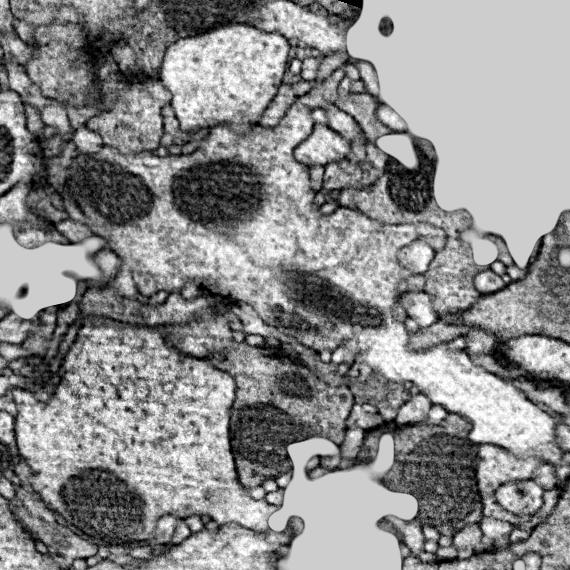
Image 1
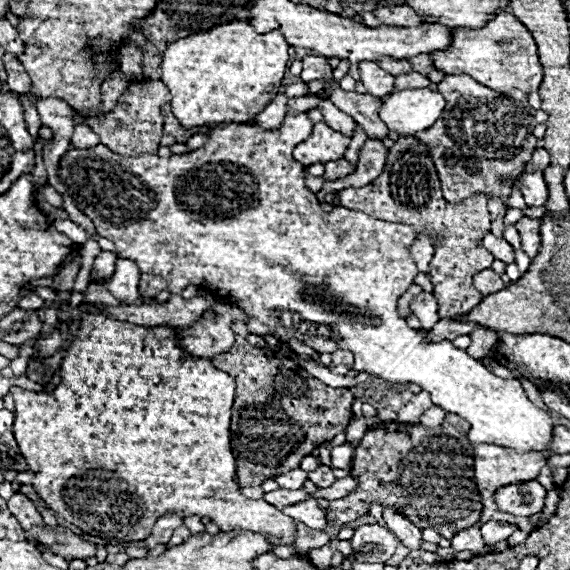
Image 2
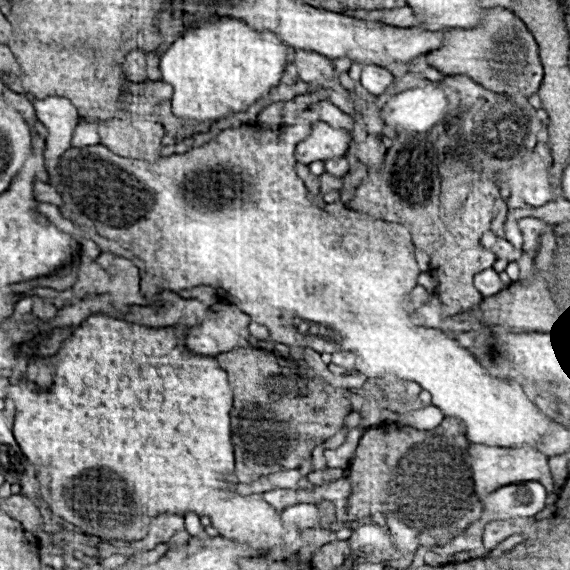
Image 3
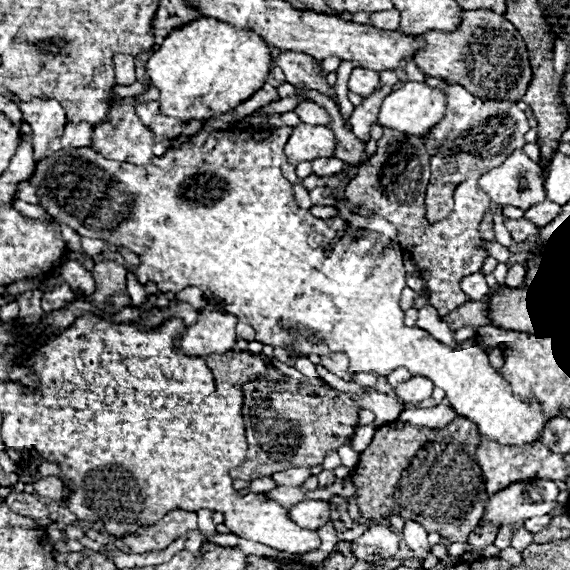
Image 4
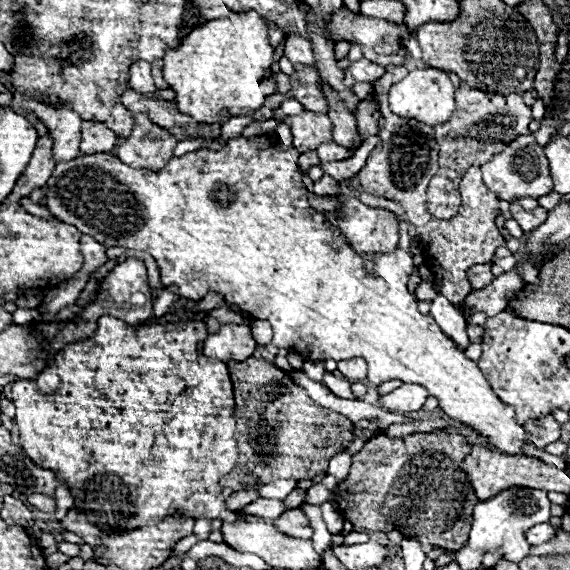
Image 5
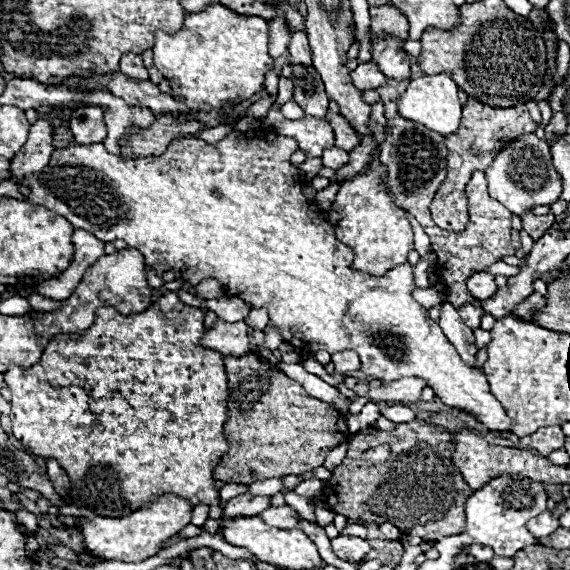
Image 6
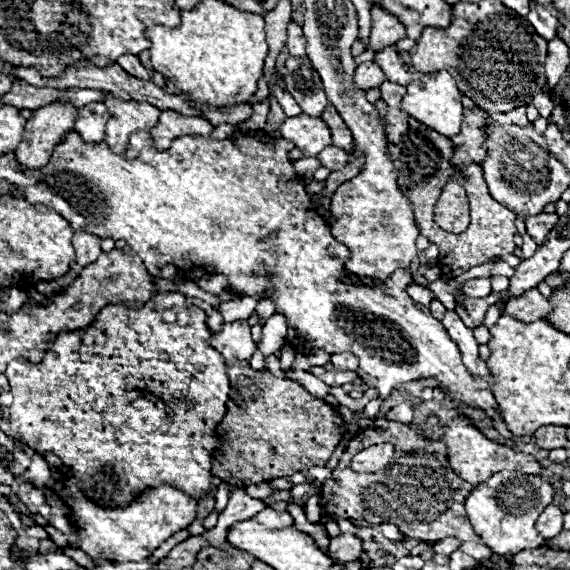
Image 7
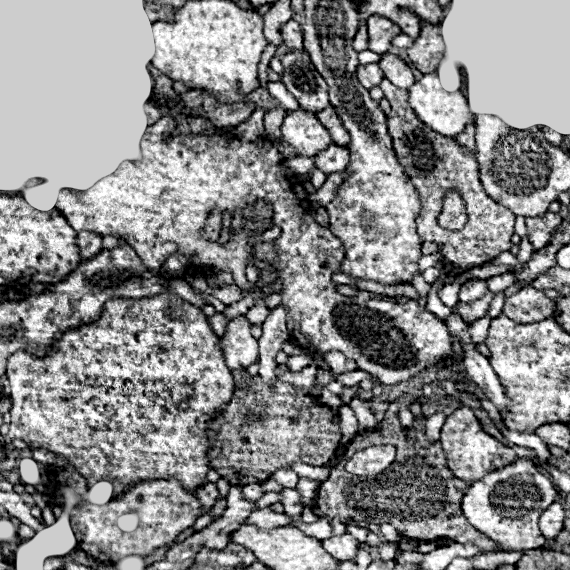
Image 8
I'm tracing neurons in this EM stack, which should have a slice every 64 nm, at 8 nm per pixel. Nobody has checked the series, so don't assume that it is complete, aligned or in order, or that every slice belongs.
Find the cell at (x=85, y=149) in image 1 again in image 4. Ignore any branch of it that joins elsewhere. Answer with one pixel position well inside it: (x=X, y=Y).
(x=77, y=135)

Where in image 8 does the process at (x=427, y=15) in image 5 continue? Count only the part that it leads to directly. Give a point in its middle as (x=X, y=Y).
(x=409, y=1)

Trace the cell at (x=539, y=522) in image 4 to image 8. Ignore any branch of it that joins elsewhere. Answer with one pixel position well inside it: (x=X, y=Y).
(x=551, y=522)

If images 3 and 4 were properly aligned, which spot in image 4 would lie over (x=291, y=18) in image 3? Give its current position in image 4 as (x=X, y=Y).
(x=278, y=20)

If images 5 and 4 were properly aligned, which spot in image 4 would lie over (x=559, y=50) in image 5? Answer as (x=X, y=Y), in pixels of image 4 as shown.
(x=552, y=60)

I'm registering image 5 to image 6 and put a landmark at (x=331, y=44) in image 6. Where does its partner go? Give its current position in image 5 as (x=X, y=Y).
(x=325, y=36)

